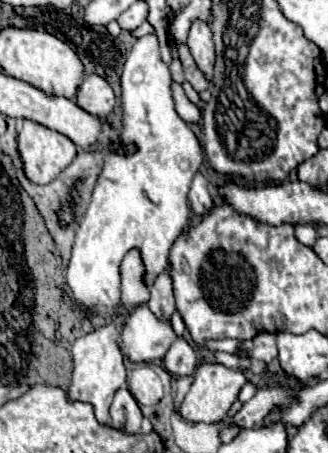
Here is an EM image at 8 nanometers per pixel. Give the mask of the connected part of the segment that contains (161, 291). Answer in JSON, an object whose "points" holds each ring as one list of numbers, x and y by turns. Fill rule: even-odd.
{"points":[[166,266,154,280,154,284,150,286,150,310,158,316,158,318,166,318,170,320,172,312,176,310,176,302,172,296,172,280,170,280,170,266]]}

